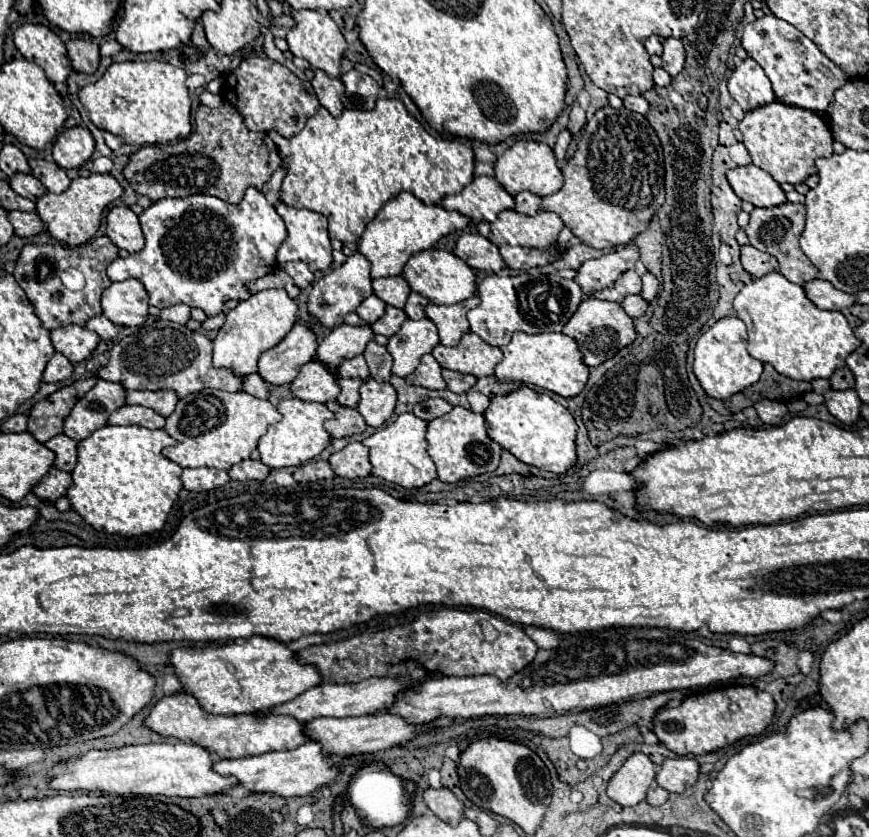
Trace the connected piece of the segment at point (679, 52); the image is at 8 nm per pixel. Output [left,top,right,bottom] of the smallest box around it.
[662,39,686,77]

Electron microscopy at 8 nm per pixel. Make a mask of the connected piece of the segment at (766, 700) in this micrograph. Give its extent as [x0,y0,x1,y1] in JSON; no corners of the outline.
[654,687,776,755]

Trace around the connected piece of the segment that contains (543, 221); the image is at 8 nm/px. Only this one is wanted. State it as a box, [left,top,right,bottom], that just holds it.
[476,209,564,249]

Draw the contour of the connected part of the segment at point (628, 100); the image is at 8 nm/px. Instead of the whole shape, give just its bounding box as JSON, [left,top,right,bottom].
[624,95,648,115]

